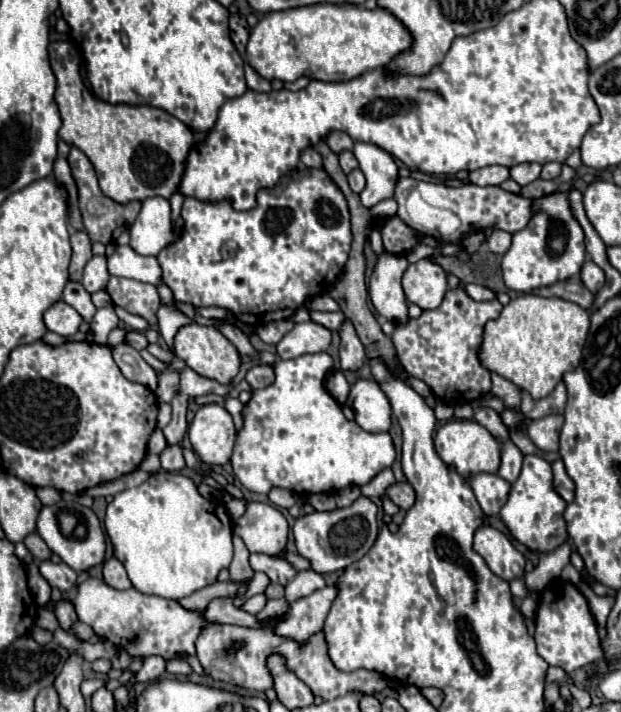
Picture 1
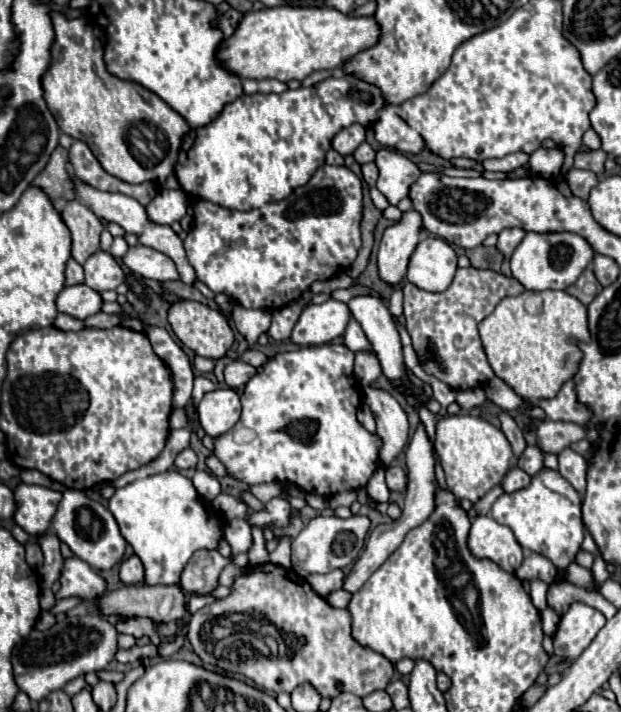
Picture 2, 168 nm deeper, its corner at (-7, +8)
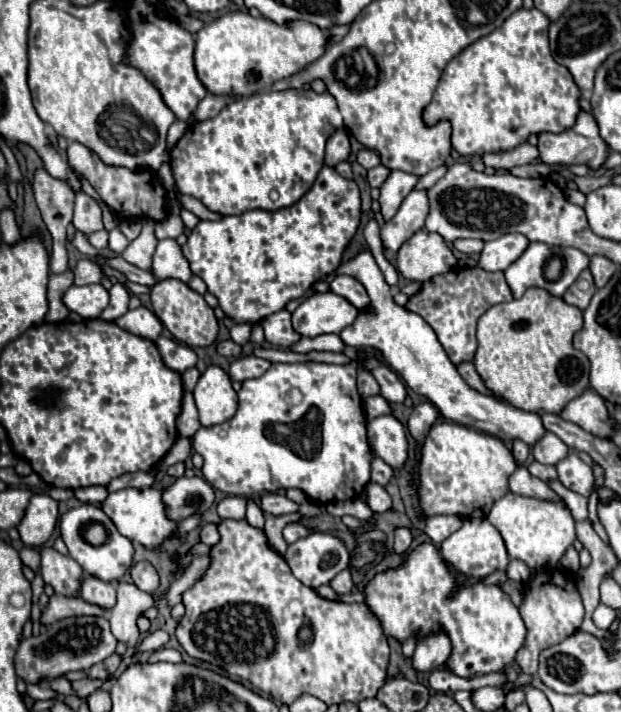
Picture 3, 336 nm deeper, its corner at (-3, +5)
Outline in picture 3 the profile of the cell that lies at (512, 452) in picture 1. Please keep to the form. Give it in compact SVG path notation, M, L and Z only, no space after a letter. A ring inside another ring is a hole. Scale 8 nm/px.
M532 461L530 465L526 465L526 469L528 469L534 477L538 477L538 479L542 479L542 481L556 479L556 467L552 467L552 465L542 465L542 463L538 463L538 461Z

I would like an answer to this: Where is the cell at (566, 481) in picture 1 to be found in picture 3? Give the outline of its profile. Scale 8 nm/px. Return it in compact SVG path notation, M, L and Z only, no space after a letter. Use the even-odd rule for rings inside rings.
M570 453L568 457L564 457L558 465L558 479L560 483L574 491L574 493L580 493L580 495L590 495L592 491L592 483L594 483L594 477L592 477L592 467L586 465L576 453Z

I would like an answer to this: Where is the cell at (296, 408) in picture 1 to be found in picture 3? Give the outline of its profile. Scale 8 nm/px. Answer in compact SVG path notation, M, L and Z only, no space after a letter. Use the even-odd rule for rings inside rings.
M358 361L346 365L330 363L272 363L272 367L256 379L244 381L238 391L238 411L232 419L214 427L200 427L192 437L192 447L204 457L204 479L228 493L242 497L260 497L264 493L284 491L288 487L302 489L312 501L330 503L354 499L370 481L372 451L366 437L366 417L362 397L356 389Z

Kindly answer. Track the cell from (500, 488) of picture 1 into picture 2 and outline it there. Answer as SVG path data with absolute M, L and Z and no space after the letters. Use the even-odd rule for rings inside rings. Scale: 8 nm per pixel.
M512 468L512 470L504 476L502 486L504 486L504 492L516 492L516 490L528 486L530 480L532 480L530 474L526 474L526 472L520 470L520 468Z

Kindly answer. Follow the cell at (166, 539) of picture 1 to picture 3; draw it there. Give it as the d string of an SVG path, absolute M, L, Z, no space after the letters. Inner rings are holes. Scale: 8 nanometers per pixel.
M126 487L116 493L110 493L106 501L102 503L102 511L114 521L116 529L128 537L132 543L140 543L148 551L160 551L160 547L178 535L178 525L180 521L168 517L168 509L162 501L164 489L160 487L146 487L146 489L134 489Z

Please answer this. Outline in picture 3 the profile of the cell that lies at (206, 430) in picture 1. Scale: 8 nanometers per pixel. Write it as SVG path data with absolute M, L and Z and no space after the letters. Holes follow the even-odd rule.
M210 367L200 377L194 389L194 399L202 427L214 427L228 421L238 407L236 391L220 367Z

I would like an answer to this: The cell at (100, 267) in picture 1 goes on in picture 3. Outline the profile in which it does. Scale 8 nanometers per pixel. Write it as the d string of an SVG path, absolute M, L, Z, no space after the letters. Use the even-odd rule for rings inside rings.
M82 259L76 269L74 269L74 285L92 285L92 283L102 283L104 279L102 265L92 261L92 259Z

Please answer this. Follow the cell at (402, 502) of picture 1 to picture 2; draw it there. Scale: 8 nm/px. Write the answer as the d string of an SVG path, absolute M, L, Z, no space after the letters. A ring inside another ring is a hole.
M388 466L386 468L386 484L390 490L404 492L406 490L406 472L400 466Z

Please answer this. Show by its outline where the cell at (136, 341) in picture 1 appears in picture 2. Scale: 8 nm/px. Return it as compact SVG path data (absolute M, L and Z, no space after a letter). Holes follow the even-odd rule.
M148 328L146 336L152 342L154 352L170 366L174 384L176 384L176 394L174 394L174 408L184 408L190 400L192 394L192 362L188 354L174 342L174 338L164 330L164 328Z

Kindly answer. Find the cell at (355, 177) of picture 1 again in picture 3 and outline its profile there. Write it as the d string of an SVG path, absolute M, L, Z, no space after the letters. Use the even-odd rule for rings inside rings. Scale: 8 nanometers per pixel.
M378 165L378 167L370 169L368 171L368 183L370 183L370 187L380 187L386 181L388 173L390 173L390 169L384 167L384 165Z

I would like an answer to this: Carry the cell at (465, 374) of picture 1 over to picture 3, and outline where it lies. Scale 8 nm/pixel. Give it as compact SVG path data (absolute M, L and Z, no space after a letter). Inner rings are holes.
M464 267L464 269L452 269L446 275L432 277L430 281L422 283L422 287L408 297L404 309L420 315L438 335L438 341L442 343L444 351L448 353L450 361L454 365L474 361L476 353L476 321L482 313L486 313L490 307L512 301L512 291L504 279L504 273L490 273L482 267Z

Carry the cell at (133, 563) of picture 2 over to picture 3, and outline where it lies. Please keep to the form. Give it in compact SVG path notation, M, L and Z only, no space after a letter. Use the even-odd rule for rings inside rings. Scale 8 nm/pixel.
M134 563L130 567L130 577L132 577L132 583L146 591L146 593L152 593L156 587L158 587L158 573L154 571L154 567L150 563Z

